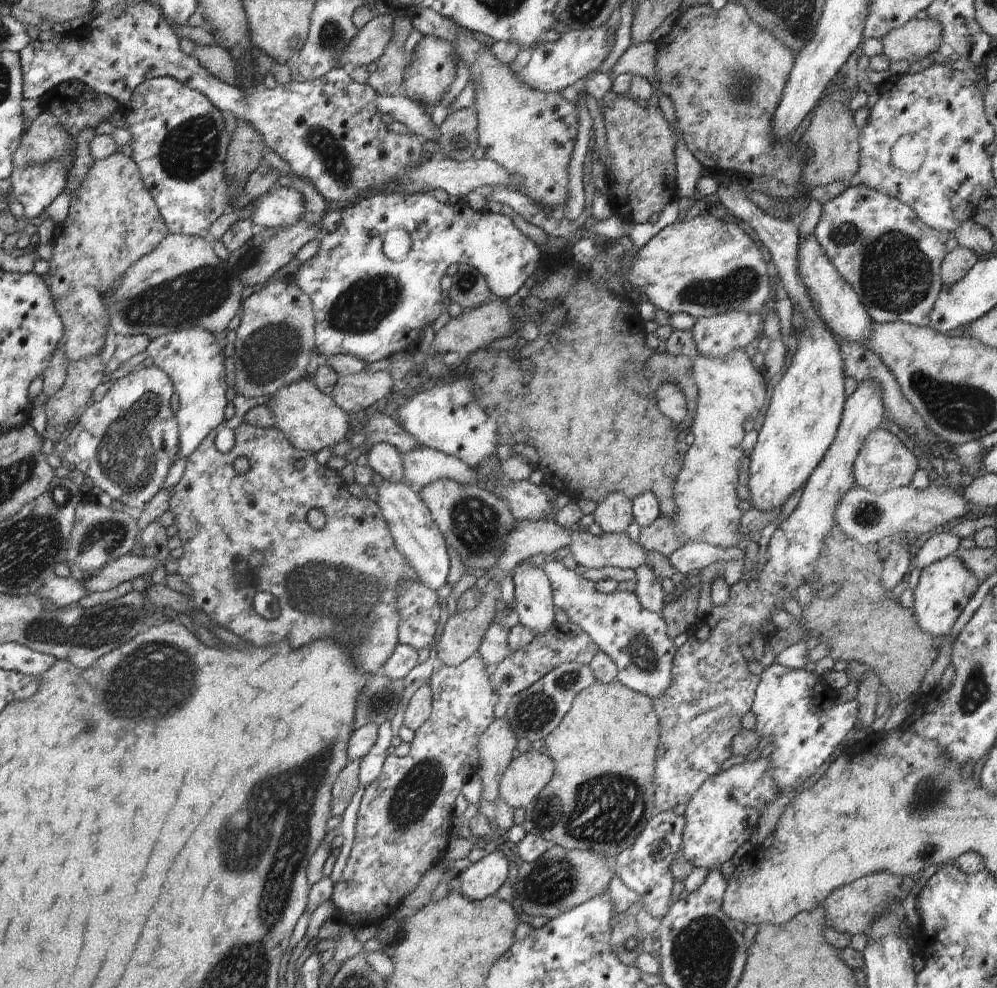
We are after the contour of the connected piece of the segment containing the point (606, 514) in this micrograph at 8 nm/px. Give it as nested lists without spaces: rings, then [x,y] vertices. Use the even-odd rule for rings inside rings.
[[[608,494],[594,512],[595,523],[604,534],[626,534],[633,523],[631,500],[624,494]]]

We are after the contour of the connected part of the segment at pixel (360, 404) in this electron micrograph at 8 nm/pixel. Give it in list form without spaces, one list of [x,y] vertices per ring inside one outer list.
[[[387,371],[358,372],[340,375],[331,398],[341,410],[354,419],[361,410],[373,406],[384,397],[393,396],[393,378]]]

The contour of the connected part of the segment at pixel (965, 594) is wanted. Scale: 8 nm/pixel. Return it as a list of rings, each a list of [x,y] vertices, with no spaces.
[[[950,554],[948,558],[938,560],[938,562],[934,562],[921,571],[920,582],[913,590],[916,624],[926,634],[930,634],[933,638],[939,638],[950,633],[950,630],[956,624],[956,620],[962,614],[964,606],[974,596],[981,583],[962,564],[962,560],[956,554]]]

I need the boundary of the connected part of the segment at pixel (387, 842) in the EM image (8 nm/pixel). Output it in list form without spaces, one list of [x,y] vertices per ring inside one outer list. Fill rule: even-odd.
[[[478,652],[459,666],[445,665],[433,672],[429,684],[432,690],[432,711],[424,725],[415,732],[408,756],[388,756],[382,774],[364,790],[354,844],[342,878],[333,887],[331,898],[339,919],[350,928],[379,926],[386,918],[393,916],[406,896],[416,890],[420,878],[444,860],[453,827],[456,798],[462,793],[464,784],[477,774],[481,766],[478,742],[495,720],[494,709],[500,701],[496,690],[492,688],[490,672],[491,668],[484,664]]]

